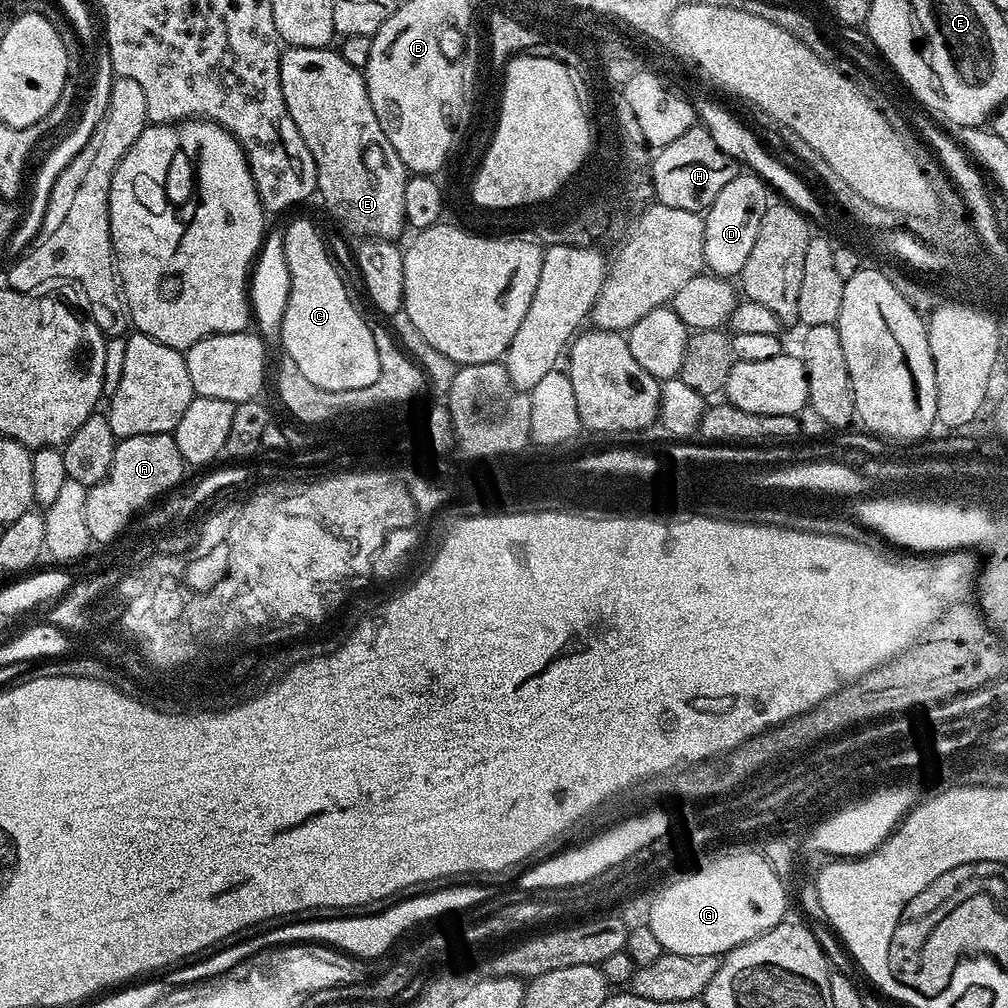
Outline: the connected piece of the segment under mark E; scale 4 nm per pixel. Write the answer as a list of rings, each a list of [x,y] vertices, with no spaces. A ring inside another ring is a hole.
[[[288,46],[280,54],[280,81],[282,98],[286,98],[286,110],[290,110],[290,118],[294,118],[294,126],[298,126],[302,142],[306,142],[314,158],[318,196],[324,199],[325,206],[350,231],[361,232],[364,238],[392,240],[400,231],[405,231],[406,182],[410,173],[402,158],[398,158],[394,146],[390,146],[386,134],[382,134],[382,126],[378,126],[374,106],[370,106],[365,73],[350,66],[350,62],[346,62],[346,58],[342,58],[339,51],[331,47]]]

